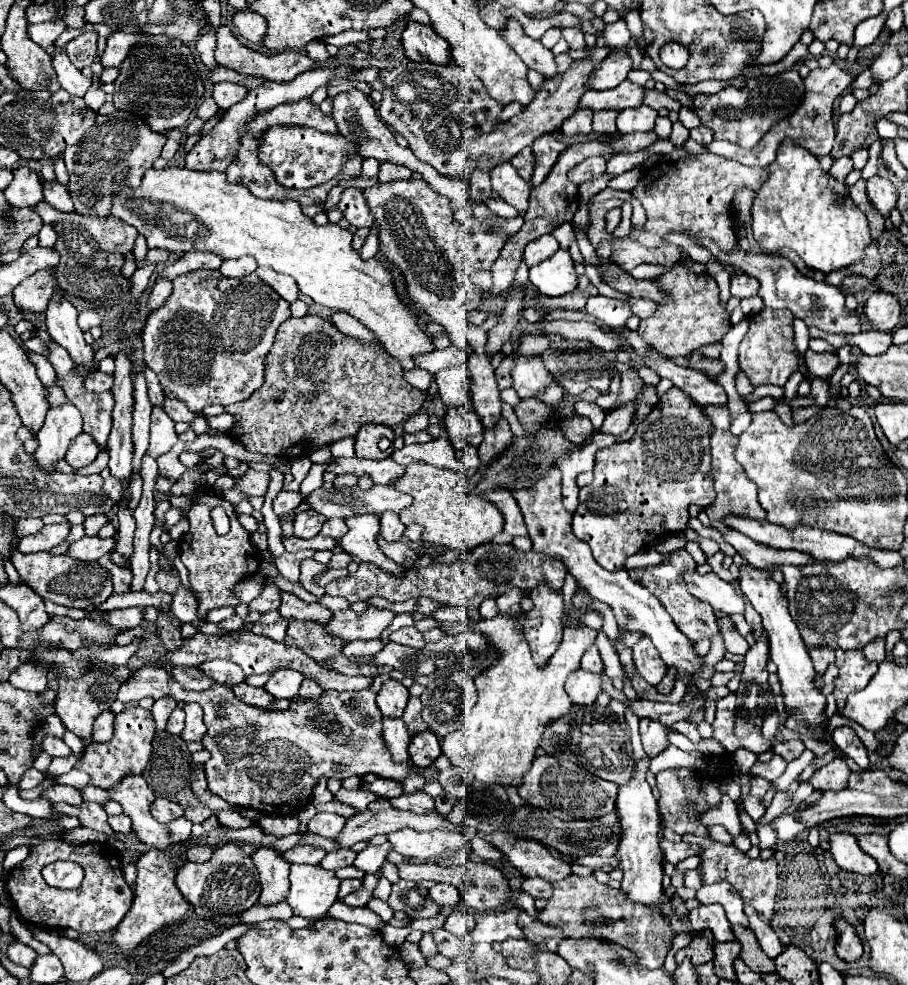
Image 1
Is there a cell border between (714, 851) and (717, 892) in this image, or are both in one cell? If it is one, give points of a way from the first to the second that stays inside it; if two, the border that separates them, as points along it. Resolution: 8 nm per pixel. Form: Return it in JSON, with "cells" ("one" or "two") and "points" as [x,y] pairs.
{"cells":"two","points":[[704,884],[718,883],[721,881],[726,881],[727,883],[730,883],[739,892],[739,895],[741,896],[744,905]]}

